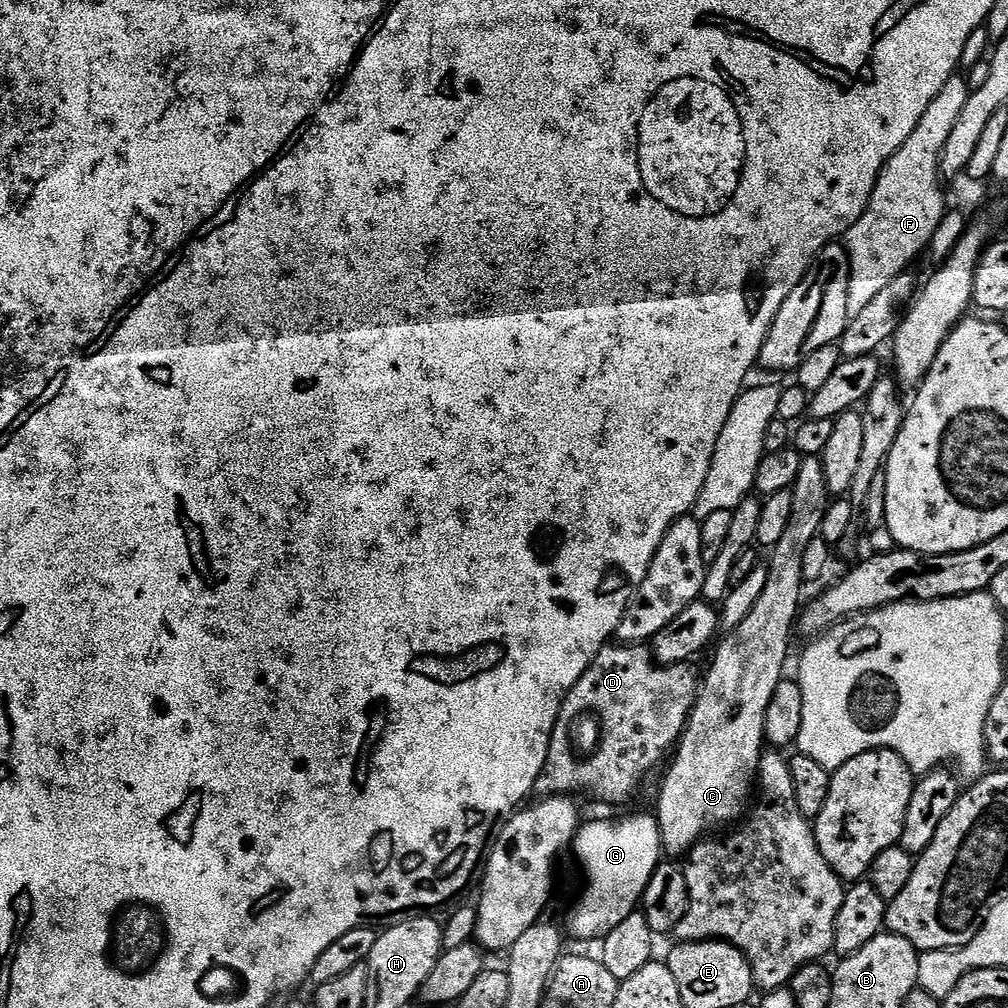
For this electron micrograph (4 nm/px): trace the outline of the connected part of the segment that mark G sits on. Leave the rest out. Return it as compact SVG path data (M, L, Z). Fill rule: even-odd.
M649 814L649 816L628 816L625 818L625 820L614 821L613 824L611 824L611 822L608 820L592 820L589 822L589 824L588 821L581 823L579 830L576 831L576 838L574 841L574 853L575 852L577 858L580 859L581 866L584 867L584 876L586 879L588 879L588 885L586 885L584 888L584 897L581 898L580 905L578 905L577 908L574 909L572 912L572 921L569 922L568 924L569 929L567 928L567 931L570 933L570 936L571 936L570 931L572 931L572 936L576 940L596 940L596 942L600 942L603 941L605 936L608 936L610 934L610 930L614 930L614 926L618 926L618 922L622 922L622 918L626 918L627 916L629 916L630 913L637 911L638 905L644 899L644 891L646 890L646 886L650 882L650 878L654 874L654 870L656 869L656 867L658 867L658 865L660 865L660 863L662 863L662 845L660 843L660 821L659 819L657 819L655 815Z

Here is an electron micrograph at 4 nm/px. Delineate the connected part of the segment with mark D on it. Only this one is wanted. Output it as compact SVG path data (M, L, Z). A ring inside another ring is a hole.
M623 642L613 643L611 646L605 646L603 650L596 656L596 660L588 669L586 674L582 674L582 678L578 678L576 685L568 691L568 696L564 700L564 704L560 707L560 716L556 720L556 725L552 731L550 738L550 746L546 754L546 762L542 766L542 774L538 774L536 779L536 786L534 789L537 797L543 798L545 796L572 796L581 792L584 796L589 796L592 800L601 800L604 804L624 804L640 787L644 784L644 779L659 766L660 763L665 763L664 755L671 753L673 749L679 745L680 737L684 735L684 730L688 726L688 716L692 712L692 708L696 705L696 698L702 683L701 677L696 676L696 672L692 669L691 663L687 664L658 664L656 657L652 655L651 647L644 644L626 644ZM591 714L600 723L600 743L593 751L581 758L578 755L578 749L573 743L573 729L574 725L581 717L587 717Z

